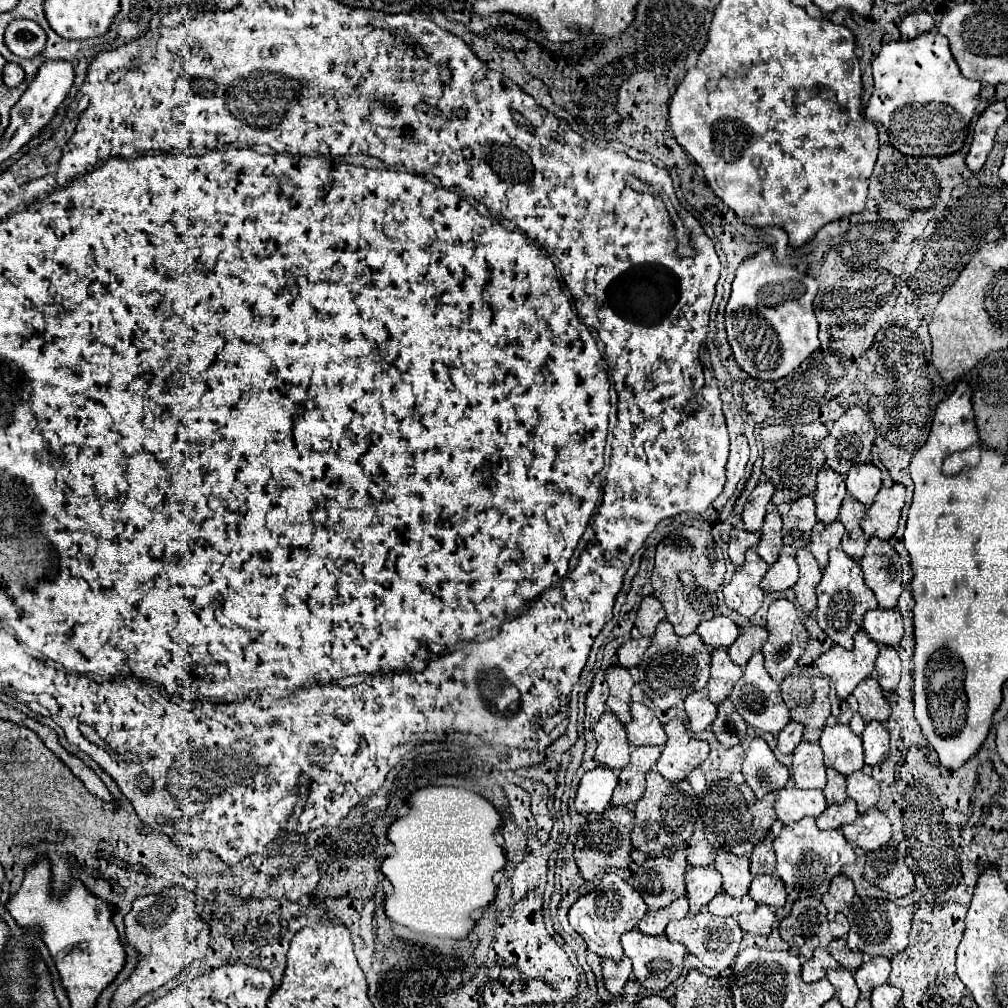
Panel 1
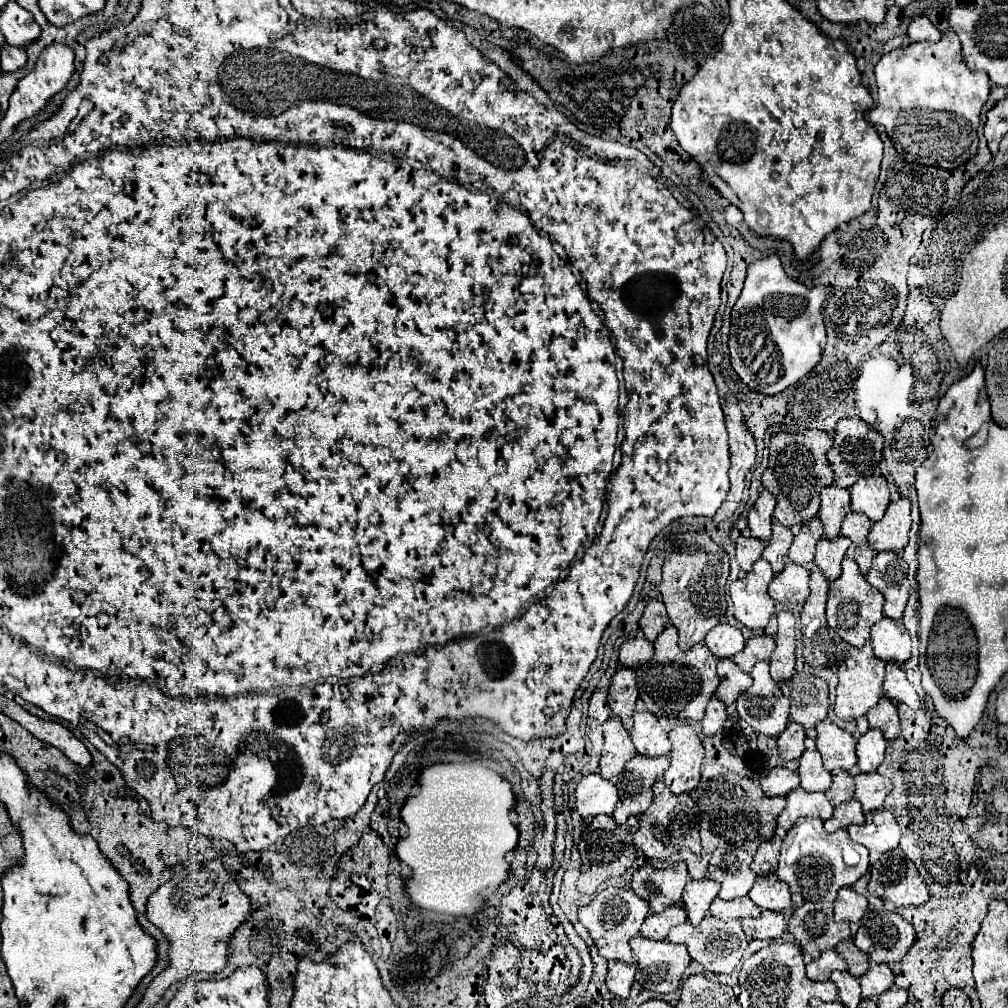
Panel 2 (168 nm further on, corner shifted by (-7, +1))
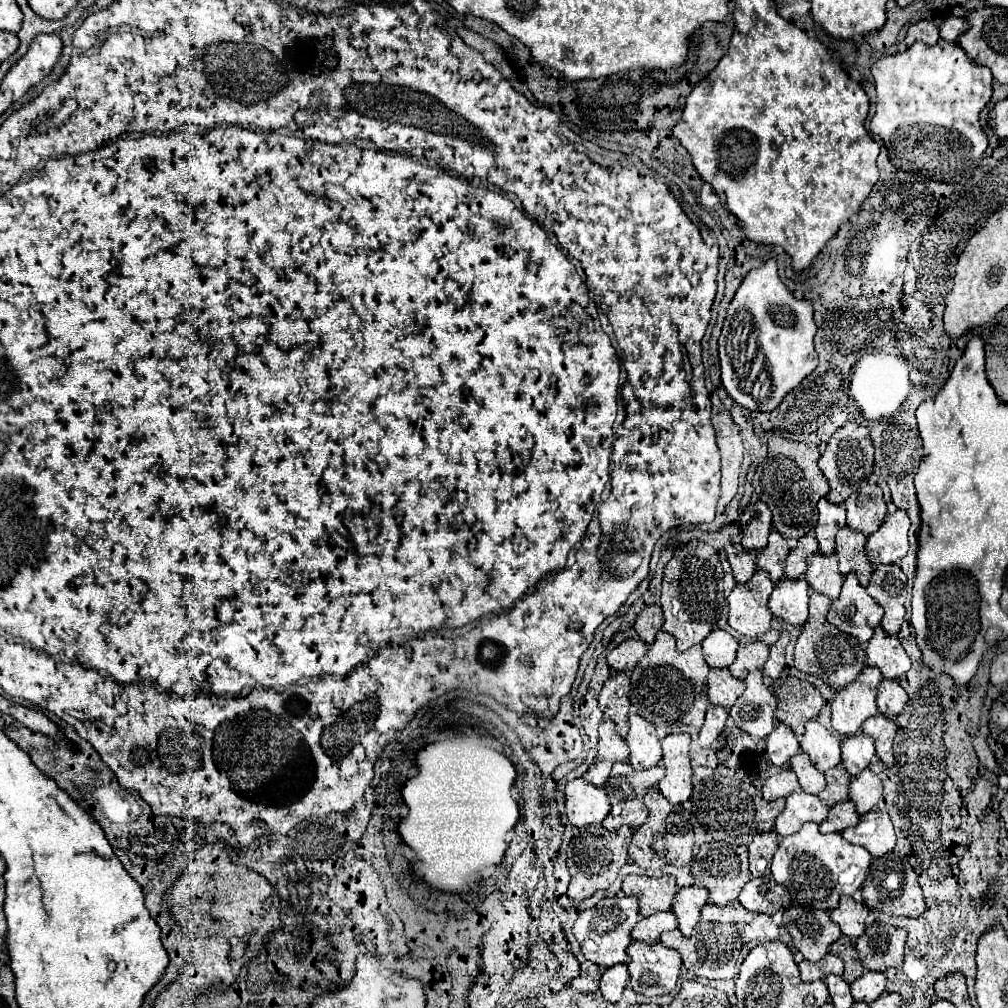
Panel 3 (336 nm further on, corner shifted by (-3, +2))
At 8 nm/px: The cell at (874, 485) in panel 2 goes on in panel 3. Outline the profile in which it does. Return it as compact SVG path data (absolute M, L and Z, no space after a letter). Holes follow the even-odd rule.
M873 487L871 493L867 493L867 495L853 493L843 503L843 507L847 511L847 525L853 531L859 531L867 537L881 527L885 511L887 511L885 501L883 501L883 493L879 487Z

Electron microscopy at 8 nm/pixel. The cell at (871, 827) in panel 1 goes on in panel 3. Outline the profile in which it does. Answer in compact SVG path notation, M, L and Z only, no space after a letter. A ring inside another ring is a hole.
M871 809L867 815L861 815L861 821L855 827L845 829L841 835L849 843L865 847L873 857L883 857L893 851L897 843L891 817L879 809Z

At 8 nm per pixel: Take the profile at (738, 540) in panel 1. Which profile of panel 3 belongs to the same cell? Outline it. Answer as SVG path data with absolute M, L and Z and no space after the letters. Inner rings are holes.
M729 543L725 547L725 555L727 555L727 561L731 565L731 571L733 571L733 577L737 583L747 583L747 579L751 579L751 575L757 571L757 567L755 567L757 553L755 551L745 551L741 545Z

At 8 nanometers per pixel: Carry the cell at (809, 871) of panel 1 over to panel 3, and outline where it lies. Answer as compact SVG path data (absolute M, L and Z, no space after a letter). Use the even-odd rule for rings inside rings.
M805 823L801 831L779 841L779 849L771 861L771 871L773 879L789 889L793 905L831 911L837 907L841 895L851 897L863 887L869 865L871 855L863 847L847 843L841 833L823 835L819 833L819 825Z

